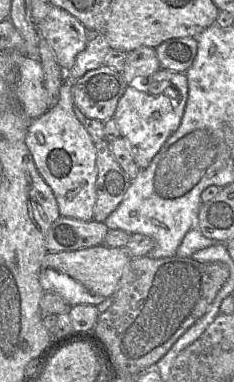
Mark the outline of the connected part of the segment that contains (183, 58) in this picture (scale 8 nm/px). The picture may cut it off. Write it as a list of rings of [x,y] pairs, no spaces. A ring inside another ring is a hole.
[[[173,38],[155,48],[160,67],[167,71],[186,73],[198,52],[196,38]]]

